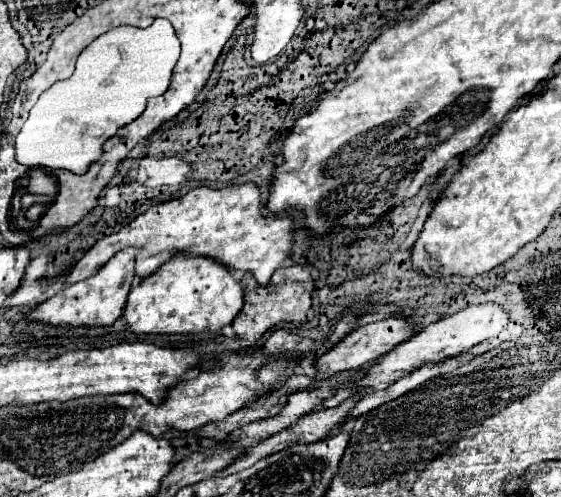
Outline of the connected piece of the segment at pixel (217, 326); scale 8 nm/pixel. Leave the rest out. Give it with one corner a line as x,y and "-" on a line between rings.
172,258
160,274
132,286
124,308
124,320
134,334
200,334
222,332
242,310
242,286
232,270
208,262
208,258

